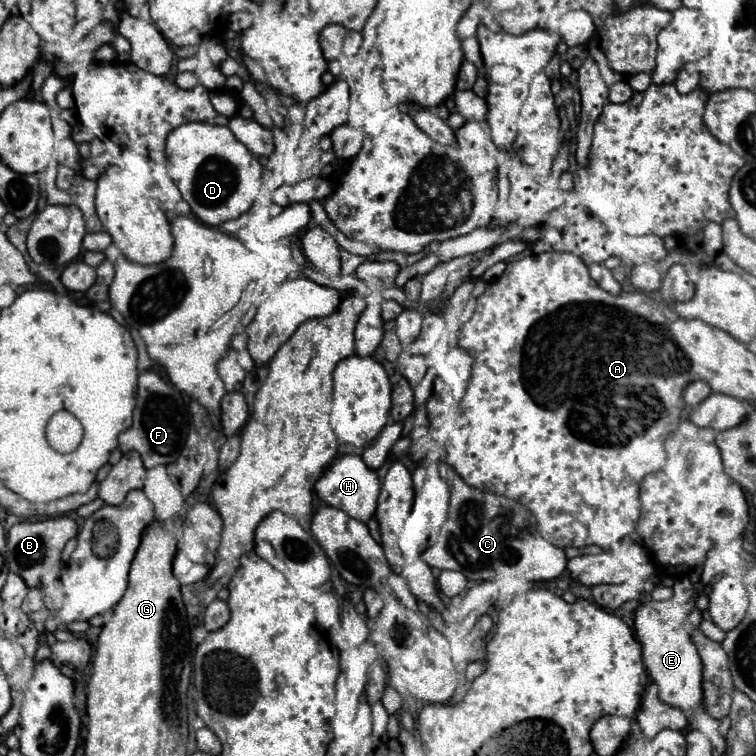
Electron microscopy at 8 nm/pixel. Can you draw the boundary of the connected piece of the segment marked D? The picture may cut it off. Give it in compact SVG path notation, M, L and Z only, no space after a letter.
M186 122L174 128L166 138L166 158L168 174L182 198L190 204L192 214L208 226L222 226L248 212L262 184L258 158L226 126Z

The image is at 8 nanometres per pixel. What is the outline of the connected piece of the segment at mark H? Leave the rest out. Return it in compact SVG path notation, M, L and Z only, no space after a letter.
M346 454L346 456L332 460L332 464L324 470L320 480L314 484L314 492L322 502L344 510L348 516L352 516L360 522L368 522L372 518L372 514L376 510L378 490L380 490L380 482L378 482L376 472L370 470L362 462L362 458L356 454Z

